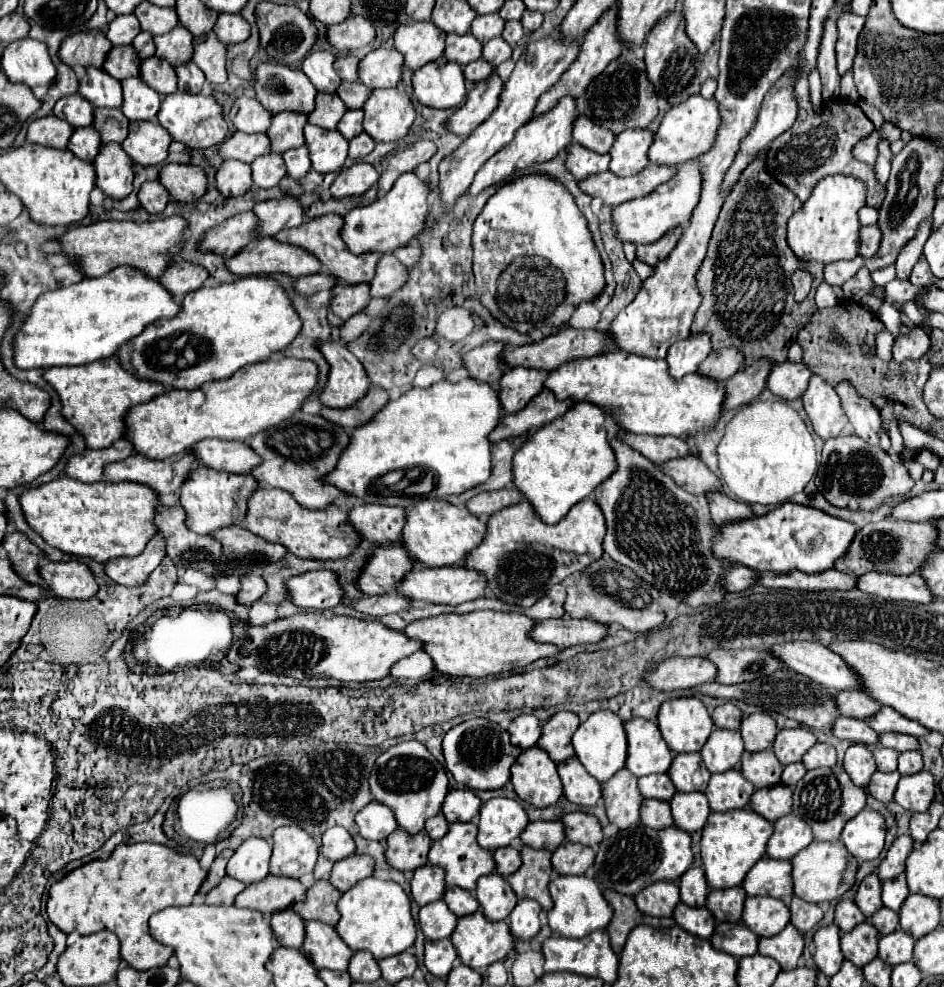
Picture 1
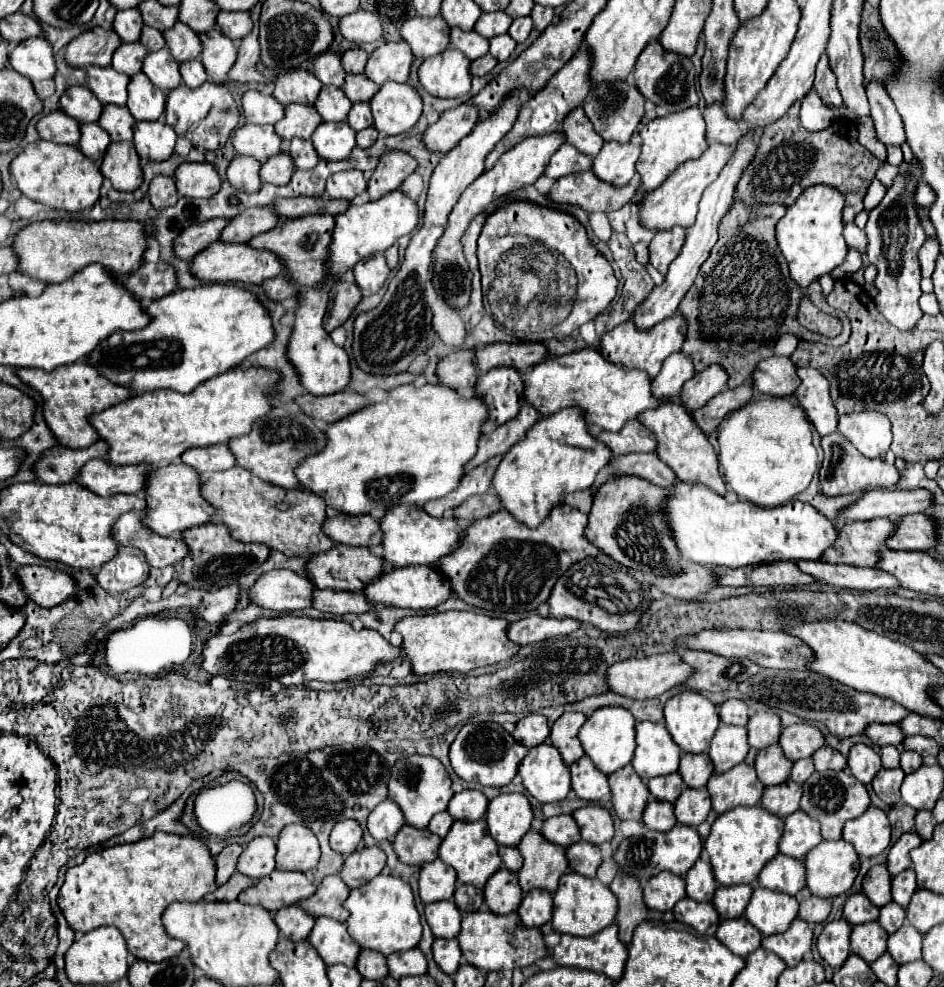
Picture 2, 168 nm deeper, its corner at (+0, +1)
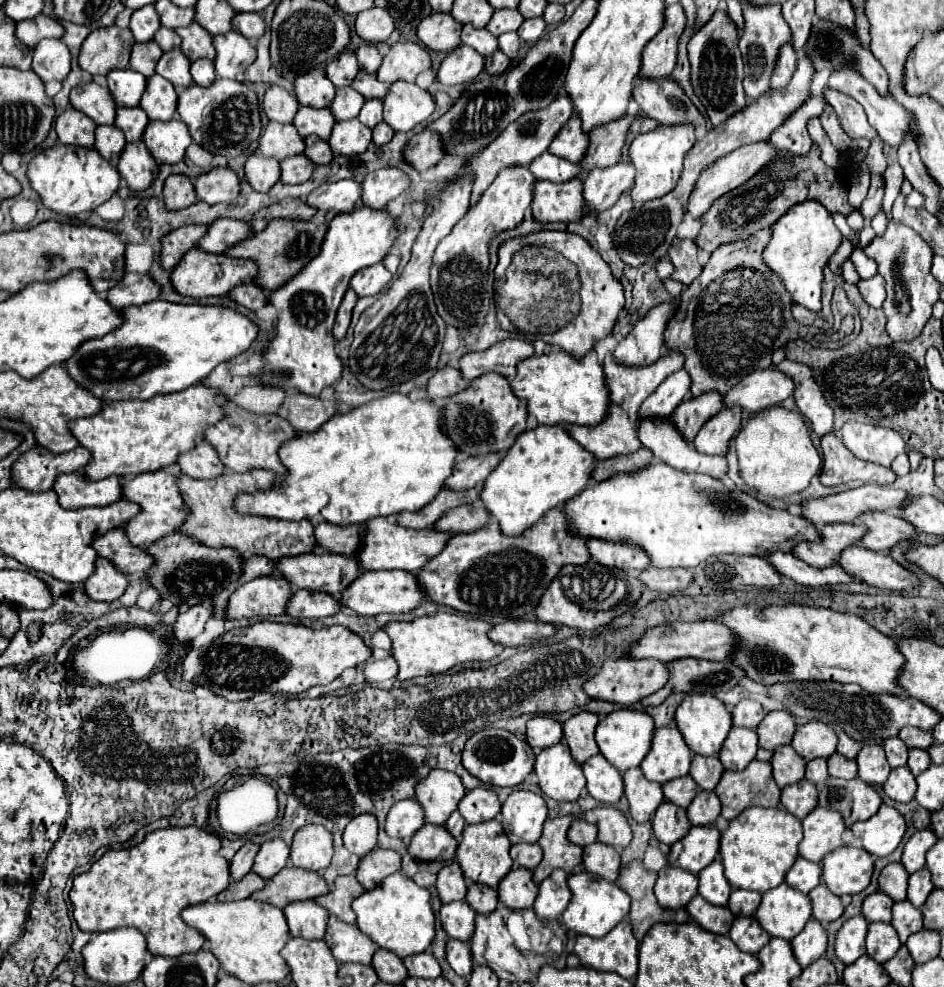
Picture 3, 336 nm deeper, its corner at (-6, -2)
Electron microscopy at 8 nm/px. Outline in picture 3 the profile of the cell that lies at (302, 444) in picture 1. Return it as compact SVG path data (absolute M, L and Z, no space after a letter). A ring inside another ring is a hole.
M231 400L225 402L225 418L217 424L205 430L205 440L215 446L221 462L231 472L251 472L257 468L265 468L275 472L277 476L285 476L287 468L281 464L277 450L281 444L295 438L297 430L289 424L289 420L281 418L279 414L251 414L239 406L235 406Z

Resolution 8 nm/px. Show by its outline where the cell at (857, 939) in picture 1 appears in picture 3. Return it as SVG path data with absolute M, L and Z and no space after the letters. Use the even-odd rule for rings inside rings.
M883 922L869 924L867 954L873 960L877 960L879 964L883 964L889 958L893 958L899 948L901 948L901 942L897 938L897 932L893 932L891 924L883 924Z

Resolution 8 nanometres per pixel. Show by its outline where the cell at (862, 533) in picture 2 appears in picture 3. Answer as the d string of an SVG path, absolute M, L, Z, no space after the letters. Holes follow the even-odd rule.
M829 524L821 528L821 534L821 544L797 544L793 548L795 556L815 568L827 568L835 564L845 548L859 544L861 536L865 536L865 524Z

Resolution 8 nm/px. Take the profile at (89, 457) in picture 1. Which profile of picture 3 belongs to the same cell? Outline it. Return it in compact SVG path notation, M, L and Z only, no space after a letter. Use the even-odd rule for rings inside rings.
M33 448L25 452L13 466L13 480L29 492L47 492L53 488L57 476L83 470L89 464L89 450L75 448L65 454L53 454L47 448Z

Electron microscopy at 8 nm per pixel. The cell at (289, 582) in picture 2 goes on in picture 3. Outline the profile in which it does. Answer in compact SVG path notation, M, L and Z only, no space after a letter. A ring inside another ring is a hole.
M277 574L259 576L241 584L229 598L227 618L255 618L255 616L281 616L289 606L293 588Z

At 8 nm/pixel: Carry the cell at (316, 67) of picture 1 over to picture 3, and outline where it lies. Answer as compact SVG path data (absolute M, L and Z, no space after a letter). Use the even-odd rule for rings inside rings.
M345 50L341 52L327 68L325 68L325 74L327 78L337 86L337 88L343 88L343 86L351 86L355 74L359 72L359 64L357 64L357 58L353 52Z

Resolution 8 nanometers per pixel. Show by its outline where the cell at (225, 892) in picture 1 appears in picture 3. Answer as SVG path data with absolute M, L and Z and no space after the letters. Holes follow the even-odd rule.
M249 872L239 882L233 882L227 890L223 890L217 898L223 902L225 900L243 900L243 898L249 898L255 890L259 890L263 886L265 886L265 880L261 876L257 876L255 872Z

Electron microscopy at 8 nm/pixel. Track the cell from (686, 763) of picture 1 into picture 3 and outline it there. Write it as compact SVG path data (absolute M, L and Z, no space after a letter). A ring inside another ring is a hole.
M695 756L689 774L701 790L713 790L723 774L723 764L717 756Z

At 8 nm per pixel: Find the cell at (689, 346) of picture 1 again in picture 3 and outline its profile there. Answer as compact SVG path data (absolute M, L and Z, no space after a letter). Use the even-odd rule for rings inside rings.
M677 370L641 404L639 418L665 418L689 396L689 372Z

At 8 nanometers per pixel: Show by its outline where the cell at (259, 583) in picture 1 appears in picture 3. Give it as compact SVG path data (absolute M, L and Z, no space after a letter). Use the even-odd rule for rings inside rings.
M197 604L189 608L187 612L179 614L173 624L175 638L185 642L185 640L193 640L195 636L199 636L203 632L205 622L213 616L213 612L215 612L213 604Z

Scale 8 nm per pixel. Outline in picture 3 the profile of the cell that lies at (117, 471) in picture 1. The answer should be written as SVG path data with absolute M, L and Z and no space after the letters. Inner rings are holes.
M83 472L63 474L55 480L53 490L59 496L59 504L69 510L107 506L121 500L121 476L109 476L109 480L87 482Z

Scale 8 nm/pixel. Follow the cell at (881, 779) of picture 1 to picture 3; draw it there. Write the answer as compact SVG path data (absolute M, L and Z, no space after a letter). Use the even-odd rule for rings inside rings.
M907 766L893 768L887 782L883 784L883 792L895 802L911 802L915 796L915 776Z

